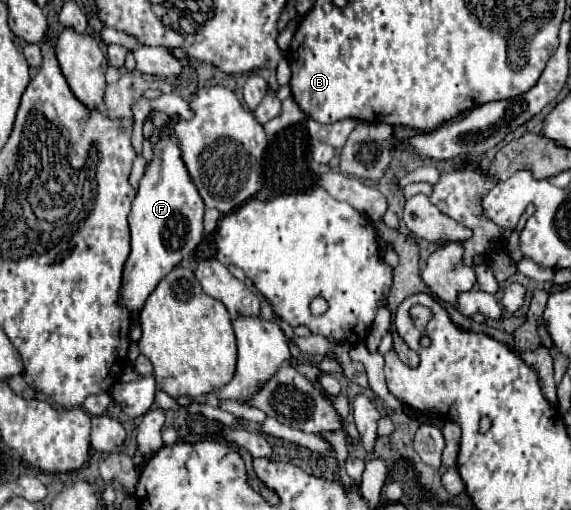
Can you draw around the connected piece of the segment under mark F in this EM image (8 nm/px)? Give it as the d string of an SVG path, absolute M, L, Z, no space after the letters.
M170 116L168 132L154 144L152 162L140 180L132 212L128 216L132 232L132 252L124 266L122 278L122 304L130 312L142 310L146 298L152 294L156 284L202 240L204 234L204 200L200 198L196 184L192 182L184 160L180 158L180 146L170 138L172 126L178 116Z

